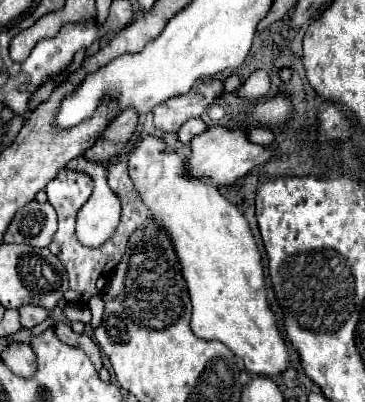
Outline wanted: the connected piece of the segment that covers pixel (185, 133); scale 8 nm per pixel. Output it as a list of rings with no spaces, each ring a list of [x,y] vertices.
[[[195,118],[195,120],[187,120],[181,130],[177,132],[177,138],[181,144],[189,144],[197,134],[205,132],[207,130],[207,124],[201,120],[201,118]]]

